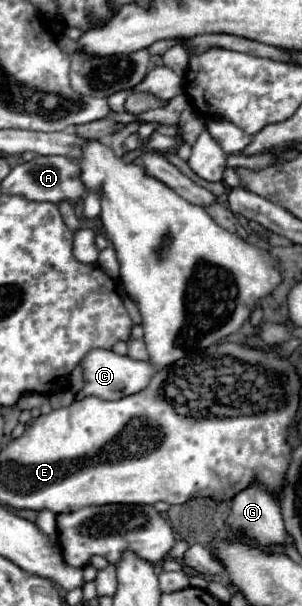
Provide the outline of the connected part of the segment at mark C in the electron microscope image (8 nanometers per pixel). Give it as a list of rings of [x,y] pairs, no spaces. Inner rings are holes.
[[[92,349],[82,359],[80,367],[84,371],[84,387],[76,393],[78,401],[84,397],[90,397],[90,395],[98,397],[98,399],[114,401],[114,399],[122,399],[122,397],[140,393],[142,389],[146,389],[146,385],[150,383],[150,377],[156,373],[148,361],[138,361],[128,355],[118,355],[110,349]]]

